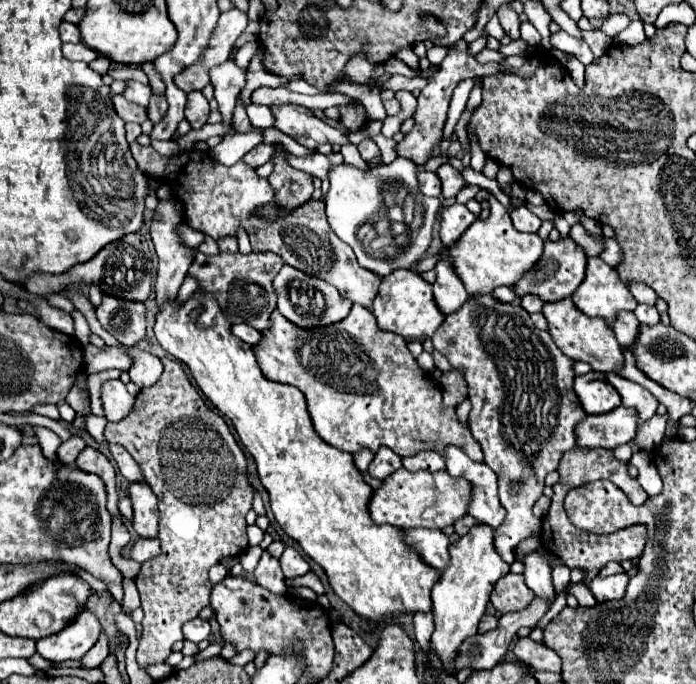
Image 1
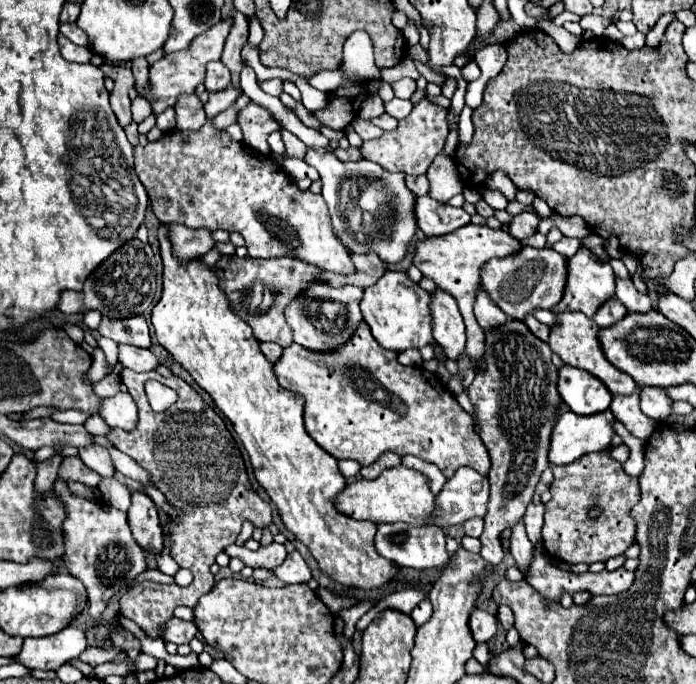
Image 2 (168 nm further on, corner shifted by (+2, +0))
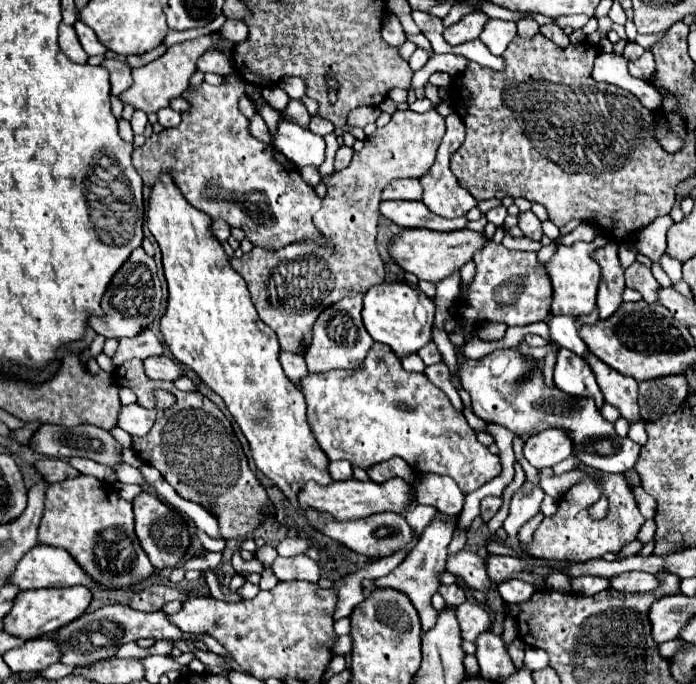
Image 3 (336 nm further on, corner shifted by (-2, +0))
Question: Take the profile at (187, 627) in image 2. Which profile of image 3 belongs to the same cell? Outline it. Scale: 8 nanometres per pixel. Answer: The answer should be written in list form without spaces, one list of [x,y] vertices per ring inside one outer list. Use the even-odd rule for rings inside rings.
[[[106,605],[98,611],[92,611],[88,615],[78,617],[76,621],[68,623],[66,627],[62,627],[56,635],[56,641],[60,643],[60,651],[64,651],[64,661],[66,665],[84,665],[96,659],[106,659],[112,657],[120,645],[128,643],[128,641],[136,641],[140,637],[152,637],[152,639],[172,639],[172,641],[202,641],[207,648],[220,656],[228,656],[229,653],[214,639],[206,634],[184,633],[182,629],[178,629],[164,611],[158,613],[140,613],[140,611],[132,611],[128,605]]]

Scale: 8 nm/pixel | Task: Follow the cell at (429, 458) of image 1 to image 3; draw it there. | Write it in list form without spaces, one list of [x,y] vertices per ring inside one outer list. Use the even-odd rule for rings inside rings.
[[[420,475],[416,483],[416,497],[422,505],[432,505],[448,515],[458,515],[464,505],[464,493],[444,475]]]

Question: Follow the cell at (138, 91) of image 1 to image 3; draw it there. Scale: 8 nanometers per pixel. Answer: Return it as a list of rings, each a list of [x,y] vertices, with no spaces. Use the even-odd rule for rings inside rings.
[[[138,109],[138,111],[134,111],[130,123],[132,123],[134,133],[136,133],[136,135],[142,135],[142,133],[144,133],[144,127],[146,127],[146,123],[148,123],[148,115]]]

